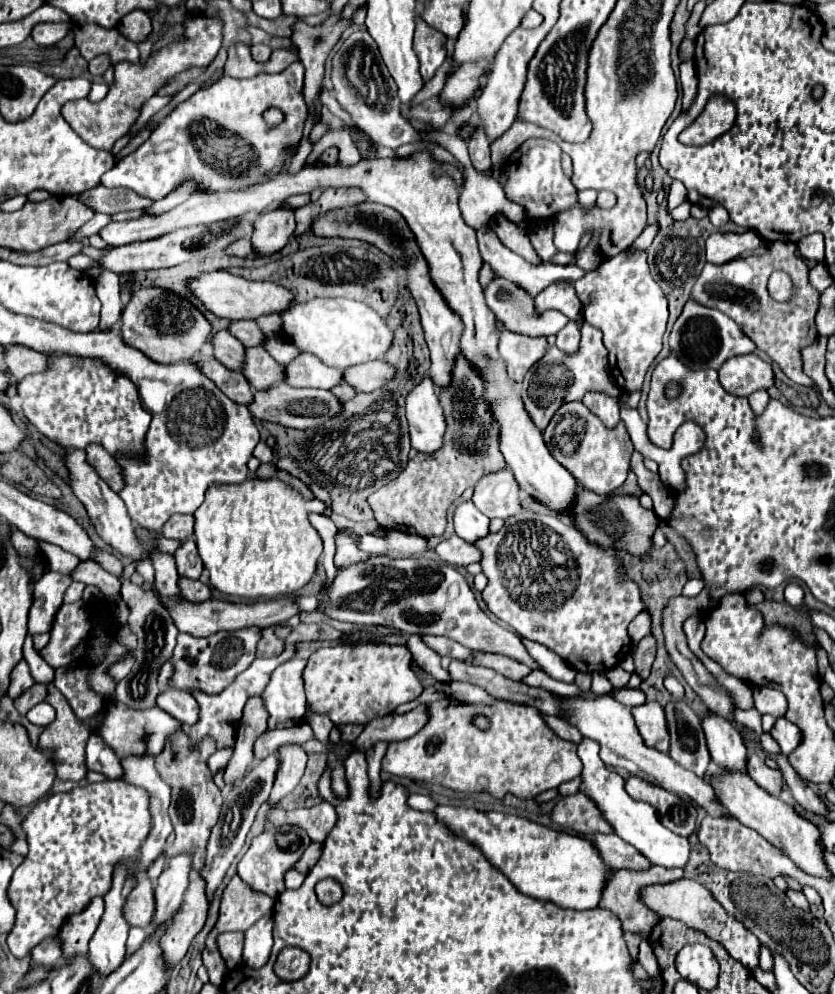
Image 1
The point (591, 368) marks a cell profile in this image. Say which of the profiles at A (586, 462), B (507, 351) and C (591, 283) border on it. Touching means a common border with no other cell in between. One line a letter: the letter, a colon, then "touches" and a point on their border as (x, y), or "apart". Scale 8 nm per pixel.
A: touches (559, 408)
B: touches (531, 367)
C: touches (606, 354)

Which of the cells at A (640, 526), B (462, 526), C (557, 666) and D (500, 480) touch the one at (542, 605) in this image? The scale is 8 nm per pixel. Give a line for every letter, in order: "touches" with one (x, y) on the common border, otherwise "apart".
A: touches (591, 542)
B: touches (480, 538)
C: touches (552, 651)
D: touches (514, 514)

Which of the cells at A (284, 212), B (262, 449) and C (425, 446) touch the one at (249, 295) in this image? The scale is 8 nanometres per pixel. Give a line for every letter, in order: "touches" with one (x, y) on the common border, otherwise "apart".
A: apart
B: apart
C: apart

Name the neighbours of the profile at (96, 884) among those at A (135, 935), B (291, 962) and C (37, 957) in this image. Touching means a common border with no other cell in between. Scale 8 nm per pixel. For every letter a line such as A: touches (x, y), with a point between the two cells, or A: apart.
A: apart
B: apart
C: touches (41, 943)

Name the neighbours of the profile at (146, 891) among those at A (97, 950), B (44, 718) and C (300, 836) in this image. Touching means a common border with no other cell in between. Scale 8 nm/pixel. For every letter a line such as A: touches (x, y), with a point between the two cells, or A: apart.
A: touches (123, 905)
B: apart
C: apart

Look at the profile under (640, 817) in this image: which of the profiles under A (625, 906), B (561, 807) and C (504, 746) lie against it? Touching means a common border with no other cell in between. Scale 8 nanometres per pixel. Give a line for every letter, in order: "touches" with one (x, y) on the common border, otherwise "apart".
A: touches (666, 866)
B: touches (598, 809)
C: touches (579, 760)

